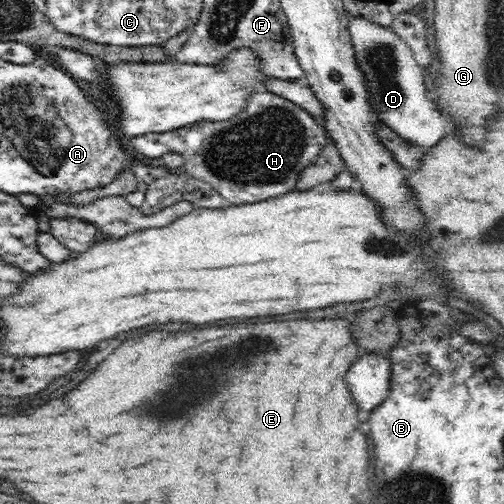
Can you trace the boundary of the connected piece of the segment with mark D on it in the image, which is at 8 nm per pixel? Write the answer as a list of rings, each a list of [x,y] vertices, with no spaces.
[[[349,16],[349,33],[354,45],[355,57],[358,66],[362,69],[366,77],[366,84],[369,90],[369,103],[373,111],[378,115],[382,123],[387,124],[394,132],[416,146],[420,152],[425,155],[433,146],[436,146],[446,132],[452,132],[452,122],[450,116],[442,114],[438,109],[438,103],[428,98],[429,90],[424,85],[424,74],[417,60],[413,57],[412,49],[402,40],[391,27],[382,27],[364,16]]]

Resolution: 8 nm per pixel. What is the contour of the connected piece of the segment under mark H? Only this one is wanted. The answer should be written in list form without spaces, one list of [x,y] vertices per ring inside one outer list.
[[[268,90],[249,94],[247,107],[230,120],[198,122],[170,132],[154,132],[132,138],[136,151],[148,158],[162,158],[167,152],[183,157],[183,171],[207,182],[223,198],[223,206],[260,202],[266,198],[280,196],[296,186],[300,172],[318,158],[329,140],[326,129],[315,116],[283,96]]]

